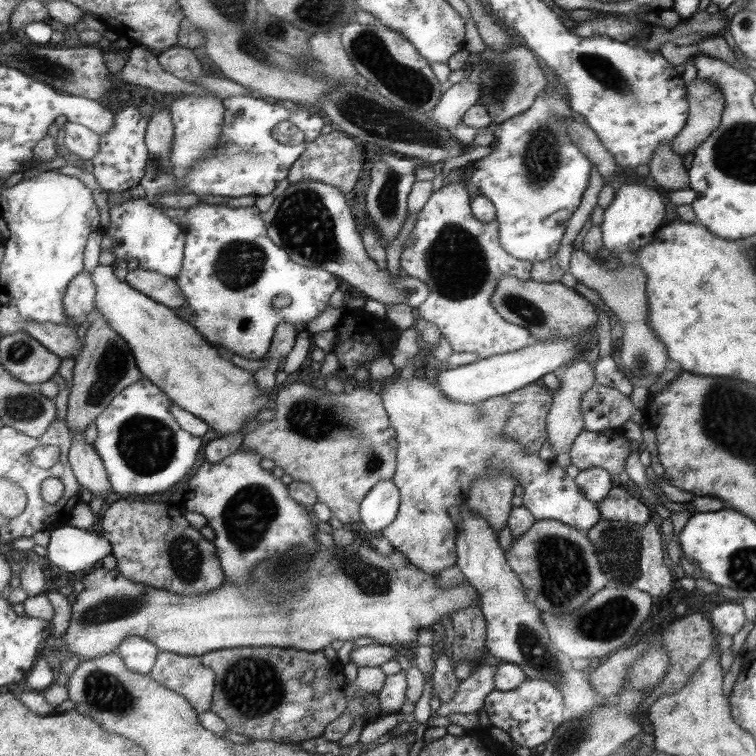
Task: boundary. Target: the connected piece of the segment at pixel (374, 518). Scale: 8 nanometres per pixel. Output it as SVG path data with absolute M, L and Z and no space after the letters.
M392 479L378 481L361 502L361 520L368 530L386 528L396 518L401 494Z

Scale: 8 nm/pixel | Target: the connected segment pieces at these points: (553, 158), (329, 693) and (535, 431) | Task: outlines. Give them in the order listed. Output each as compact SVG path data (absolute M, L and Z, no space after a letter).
M540 91L526 112L499 123L492 153L474 162L470 184L495 207L500 243L514 258L531 264L546 261L558 251L567 220L582 204L588 188L590 160L570 138L561 118L572 117L568 98L558 91Z
M241 647L214 650L204 654L201 662L217 674L213 704L209 708L227 726L227 730L248 736L253 741L270 740L279 744L294 744L318 738L346 708L344 666L328 660L323 650L310 652L282 647Z
M540 383L526 385L524 389L506 394L514 404L509 413L503 433L511 439L516 439L525 453L538 453L540 447L549 438L546 416L552 405L552 396L546 388L540 388Z

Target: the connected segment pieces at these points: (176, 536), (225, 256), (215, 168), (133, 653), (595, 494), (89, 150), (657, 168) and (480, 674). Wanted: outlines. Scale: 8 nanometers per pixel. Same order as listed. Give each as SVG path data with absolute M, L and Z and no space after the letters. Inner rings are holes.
M120 499L112 503L101 519L103 537L109 539L117 569L127 579L192 596L221 588L228 579L212 541L204 540L198 529L190 528L174 503L151 503Z
M200 203L196 206L192 206L187 209L187 215L182 219L182 226L186 227L187 241L185 242L185 256L182 262L182 270L178 272L178 276L173 278L174 282L177 284L179 291L185 300L185 305L180 308L175 308L175 313L178 318L189 322L196 330L211 344L213 344L217 349L223 352L225 355L235 355L242 356L242 358L247 358L248 360L261 360L267 356L269 349L271 348L273 342L273 336L276 332L278 322L289 322L293 324L296 328L298 324L308 324L311 320L314 320L318 314L320 314L328 306L328 300L330 300L330 294L336 290L338 286L338 280L334 274L326 272L326 270L321 270L320 268L307 268L306 266L301 266L288 256L288 253L280 248L277 244L272 242L272 239L268 236L265 222L262 220L262 214L255 207L248 208L231 208L229 205L214 205L214 204L203 204ZM280 294L285 294L290 298L288 306L281 308L280 310L274 310L272 304L274 304L274 298L280 296Z
M236 95L222 100L225 105L225 125L222 126L222 136L220 143L214 147L214 153L208 155L204 161L196 163L190 173L184 177L187 184L186 190L190 194L200 196L221 196L239 198L243 196L263 197L272 194L276 184L286 178L288 170L291 170L294 162L298 161L306 151L310 142L317 141L327 130L322 114L314 112L310 108L296 106L295 111L290 111L279 104L266 99L258 99L252 95ZM282 120L290 120L300 131L304 132L305 142L296 147L280 144L272 138L272 130Z
M138 636L126 638L116 651L130 671L142 675L149 675L157 662L160 648L148 639Z
M598 465L580 469L575 481L581 493L597 506L609 496L613 488L612 475L604 467Z
M72 121L66 122L65 125L64 144L66 145L66 150L77 161L82 159L92 161L100 151L100 135Z
M664 143L654 150L652 161L648 163L650 176L660 189L674 192L688 188L689 171L684 167L682 157L676 155L671 144Z
M475 664L472 675L460 682L453 700L446 704L441 704L435 713L440 716L448 716L450 713L461 712L462 714L478 713L483 707L483 703L490 692L496 689L494 677L498 665Z

